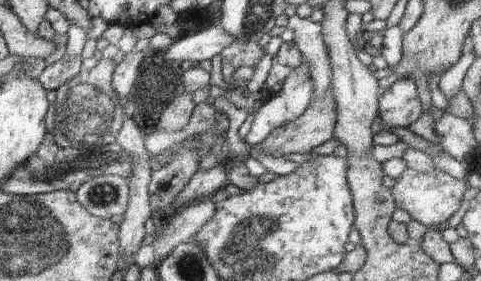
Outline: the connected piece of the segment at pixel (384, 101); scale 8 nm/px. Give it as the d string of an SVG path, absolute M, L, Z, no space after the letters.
M402 78L387 90L382 90L379 99L377 120L382 130L391 127L409 127L421 114L423 108L418 104L418 93L413 78Z

